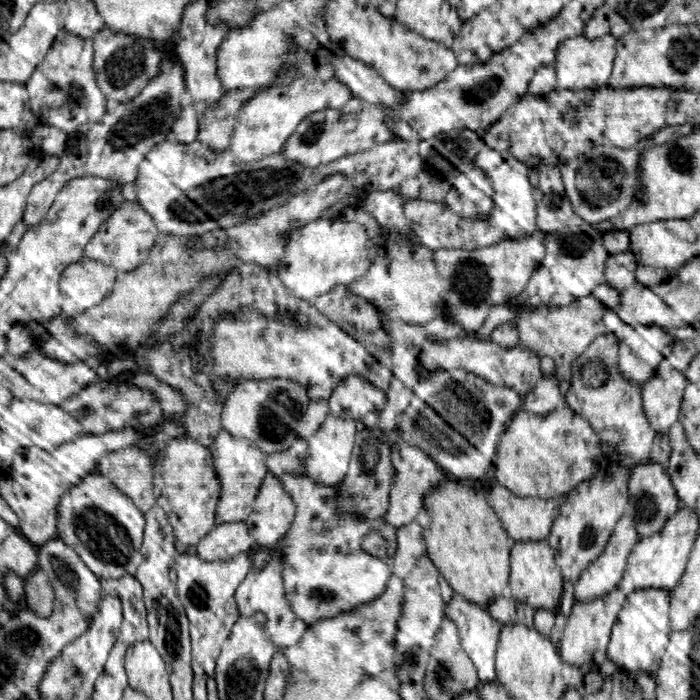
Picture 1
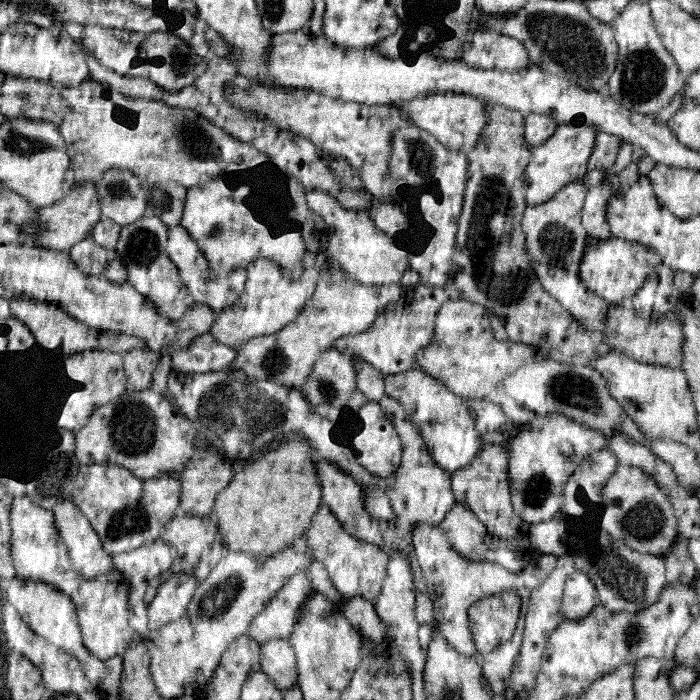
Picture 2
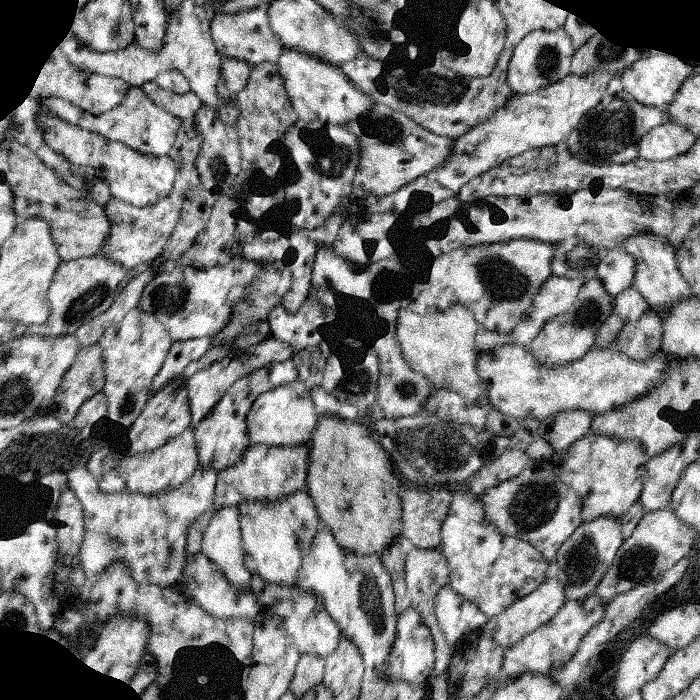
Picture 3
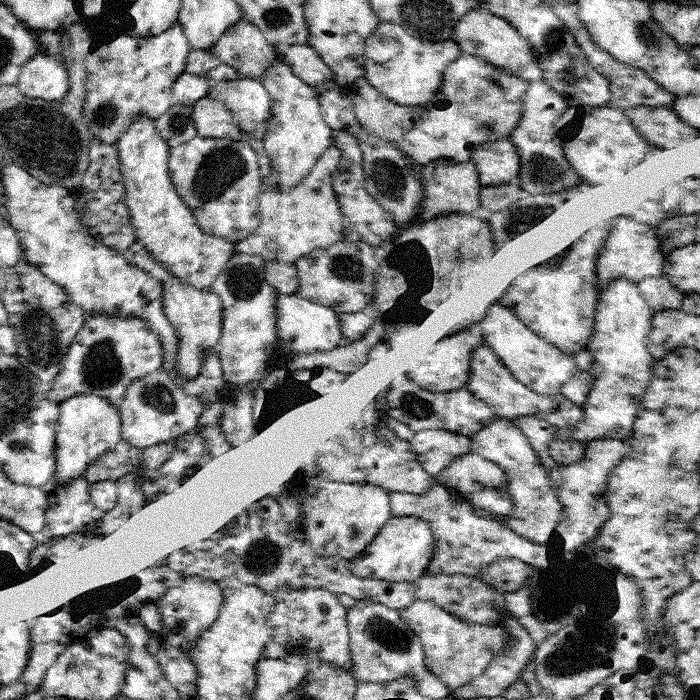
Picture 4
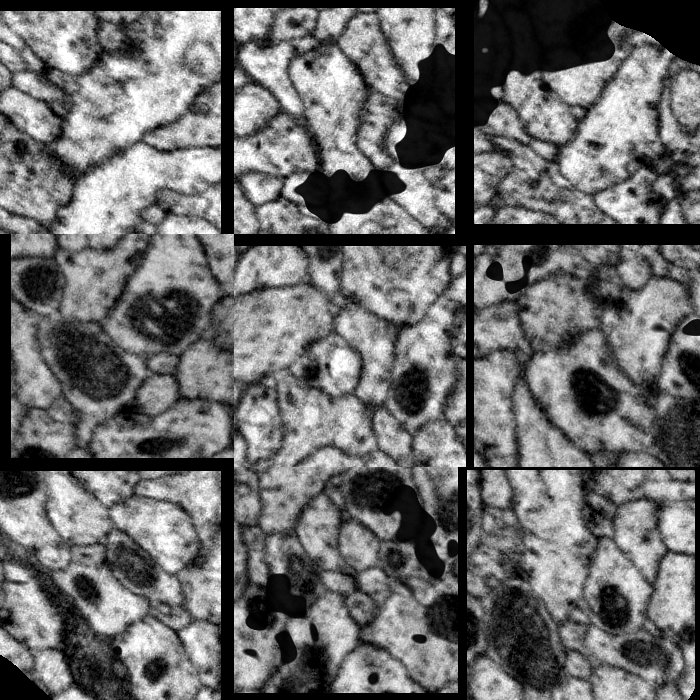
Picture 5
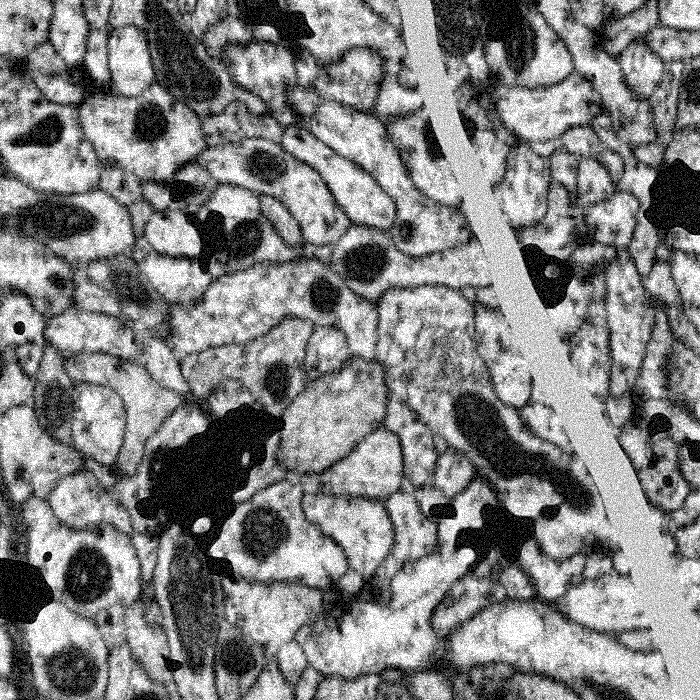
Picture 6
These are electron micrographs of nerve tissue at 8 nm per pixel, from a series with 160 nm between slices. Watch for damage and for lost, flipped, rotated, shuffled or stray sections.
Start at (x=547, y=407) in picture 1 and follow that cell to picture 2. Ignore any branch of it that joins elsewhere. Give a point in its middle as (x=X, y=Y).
(x=138, y=364)

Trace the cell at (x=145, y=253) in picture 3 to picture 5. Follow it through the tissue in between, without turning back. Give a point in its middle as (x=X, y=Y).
(x=548, y=116)

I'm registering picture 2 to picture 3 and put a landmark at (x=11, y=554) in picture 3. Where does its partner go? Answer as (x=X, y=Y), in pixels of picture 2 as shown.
(x=582, y=662)

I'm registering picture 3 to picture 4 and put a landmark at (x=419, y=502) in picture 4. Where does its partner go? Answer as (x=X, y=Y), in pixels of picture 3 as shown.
(x=165, y=362)

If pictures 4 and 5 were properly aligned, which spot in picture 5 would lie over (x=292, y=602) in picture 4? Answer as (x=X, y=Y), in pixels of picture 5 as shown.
(x=531, y=134)

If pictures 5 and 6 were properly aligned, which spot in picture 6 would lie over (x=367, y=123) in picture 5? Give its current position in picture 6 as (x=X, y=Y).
(x=546, y=455)

